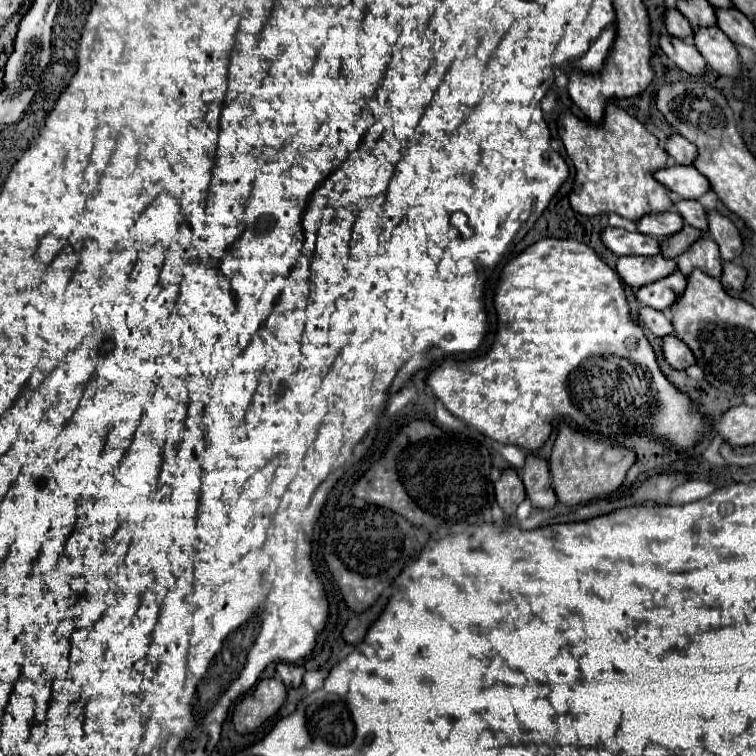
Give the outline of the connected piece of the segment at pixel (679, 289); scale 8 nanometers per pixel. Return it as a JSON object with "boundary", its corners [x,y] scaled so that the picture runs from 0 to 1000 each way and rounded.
{"boundary":[[[890,361],[877,372],[866,372],[856,380],[848,380],[843,385],[843,396],[861,409],[885,411],[890,401],[898,396],[898,390],[906,385],[906,380],[909,380],[909,369],[901,361]]]}

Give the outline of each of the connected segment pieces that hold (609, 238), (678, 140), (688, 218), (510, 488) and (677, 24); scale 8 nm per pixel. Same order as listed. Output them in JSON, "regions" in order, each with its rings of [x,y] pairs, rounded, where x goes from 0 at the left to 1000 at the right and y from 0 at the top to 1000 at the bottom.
{"regions":[[[[803,300],[795,308],[798,321],[816,337],[872,337],[874,321],[872,316],[851,308],[832,308],[829,303],[819,300]]],[[[890,179],[880,189],[880,200],[896,213],[896,218],[917,218],[917,213],[922,210],[922,194],[903,179]]],[[[901,263],[893,269],[893,276],[898,279],[898,284],[906,290],[906,295],[917,298],[919,303],[935,306],[935,279],[925,266],[914,266],[914,263]]],[[[668,620],[663,634],[655,639],[655,660],[671,684],[681,684],[687,665],[694,660],[694,644],[684,623]]],[[[885,12],[880,17],[880,33],[882,33],[882,41],[890,49],[898,49],[903,54],[914,54],[917,52],[917,38],[914,38],[911,28],[896,12]]]]}

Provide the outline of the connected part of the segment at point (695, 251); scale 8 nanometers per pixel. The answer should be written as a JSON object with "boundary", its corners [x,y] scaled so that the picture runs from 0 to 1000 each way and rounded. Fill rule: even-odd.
{"boundary":[[[927,313],[922,321],[917,321],[911,332],[896,340],[896,351],[906,366],[911,366],[917,356],[927,356],[935,364],[954,369],[956,345],[951,340],[951,327],[940,313]]]}

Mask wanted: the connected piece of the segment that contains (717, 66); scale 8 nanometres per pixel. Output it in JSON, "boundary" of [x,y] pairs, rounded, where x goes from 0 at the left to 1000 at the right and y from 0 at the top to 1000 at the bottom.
{"boundary":[[[951,36],[919,38],[919,62],[948,97],[970,104],[980,102],[980,78],[975,62]]]}

